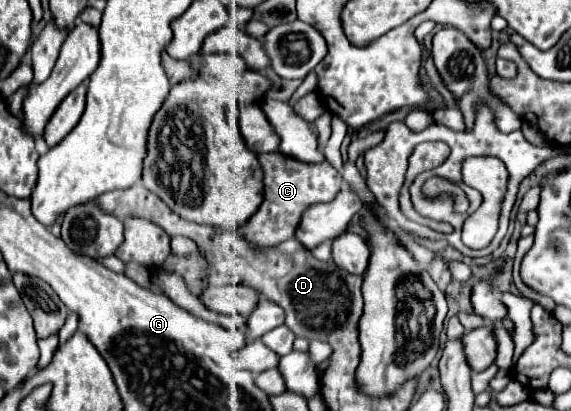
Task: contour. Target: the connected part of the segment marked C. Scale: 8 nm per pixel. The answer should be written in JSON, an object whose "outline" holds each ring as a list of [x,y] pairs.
{"outline":[[[259,153],[257,157],[265,175],[263,203],[259,211],[239,229],[239,233],[255,245],[271,247],[275,243],[281,243],[293,237],[299,225],[299,217],[309,205],[331,201],[339,193],[343,177],[329,161],[311,165],[311,163],[299,163],[295,159],[287,159],[281,153]]]}

